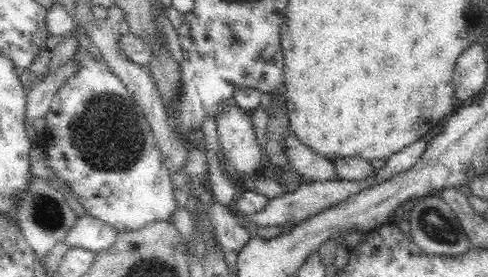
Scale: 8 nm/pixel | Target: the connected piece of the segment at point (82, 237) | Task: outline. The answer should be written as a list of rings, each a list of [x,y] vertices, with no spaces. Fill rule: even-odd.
[[[86,214],[67,232],[65,243],[69,247],[84,248],[99,253],[115,244],[119,232],[115,226]]]

